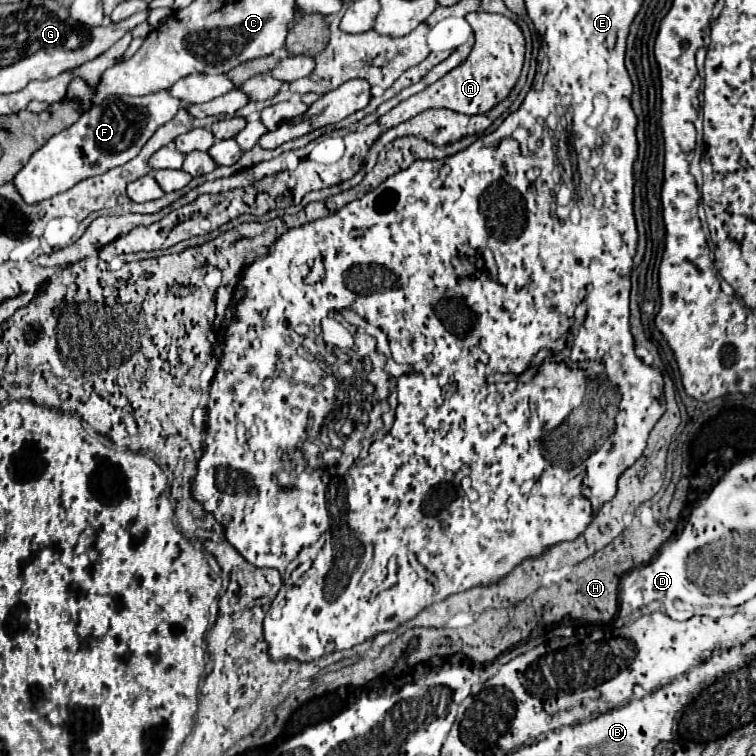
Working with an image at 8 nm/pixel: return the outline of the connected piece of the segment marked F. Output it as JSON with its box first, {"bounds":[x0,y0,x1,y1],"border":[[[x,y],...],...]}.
{"bounds":[13,90,181,204],"border":[[[159,90],[147,96],[109,96],[101,104],[85,110],[73,126],[51,136],[19,170],[13,184],[27,204],[49,200],[85,178],[127,164],[141,152],[147,140],[177,114],[179,108],[181,100],[171,96],[169,90]]]}

